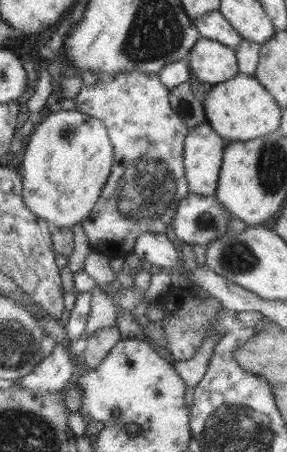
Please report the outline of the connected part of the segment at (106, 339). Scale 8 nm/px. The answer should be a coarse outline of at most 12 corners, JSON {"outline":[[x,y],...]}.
{"outline":[[117,324],[87,338],[82,354],[87,369],[101,364],[123,339]]}

